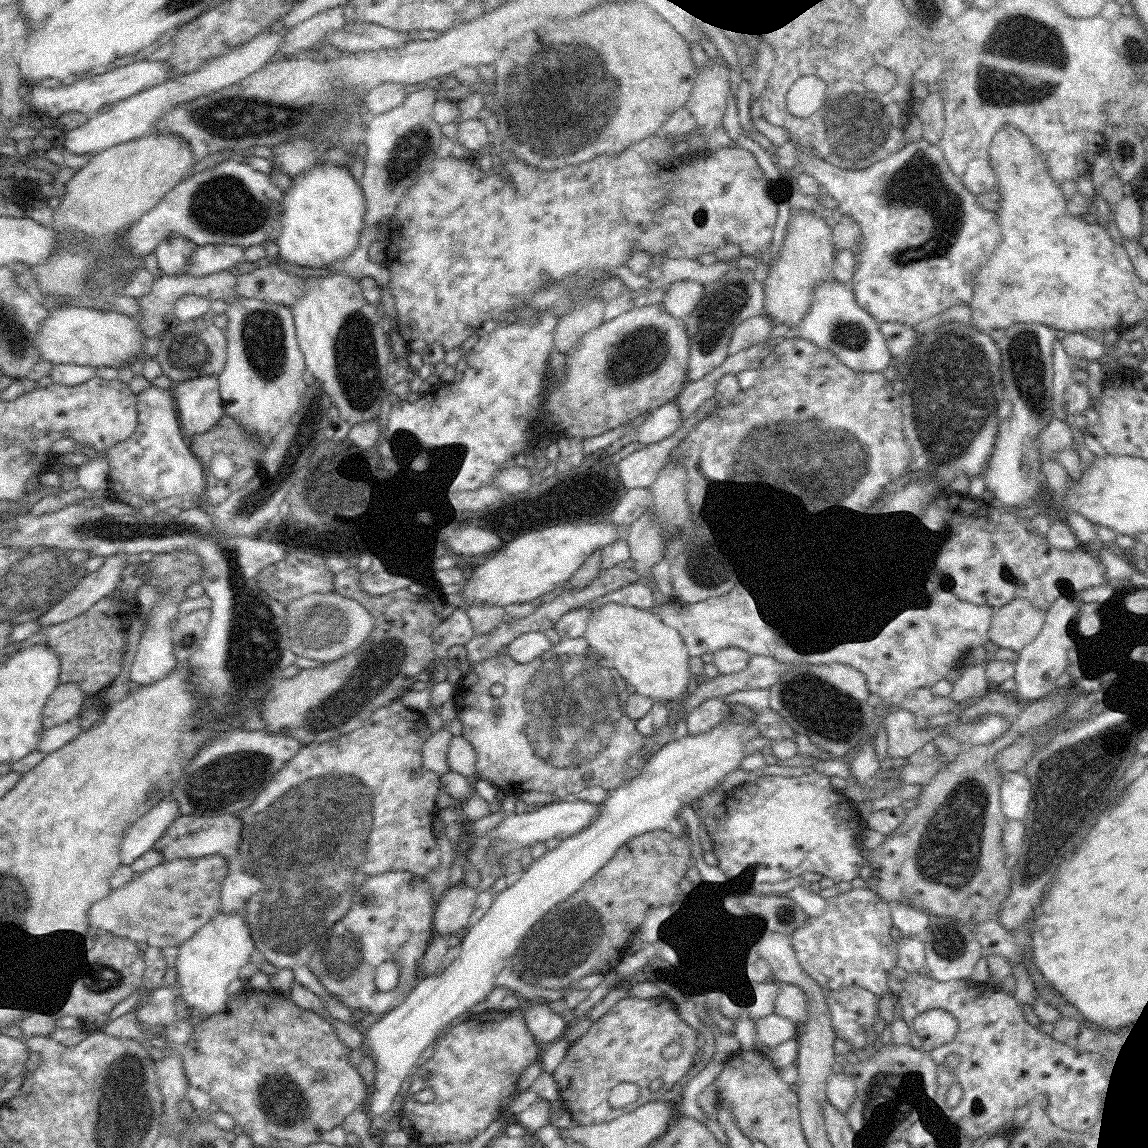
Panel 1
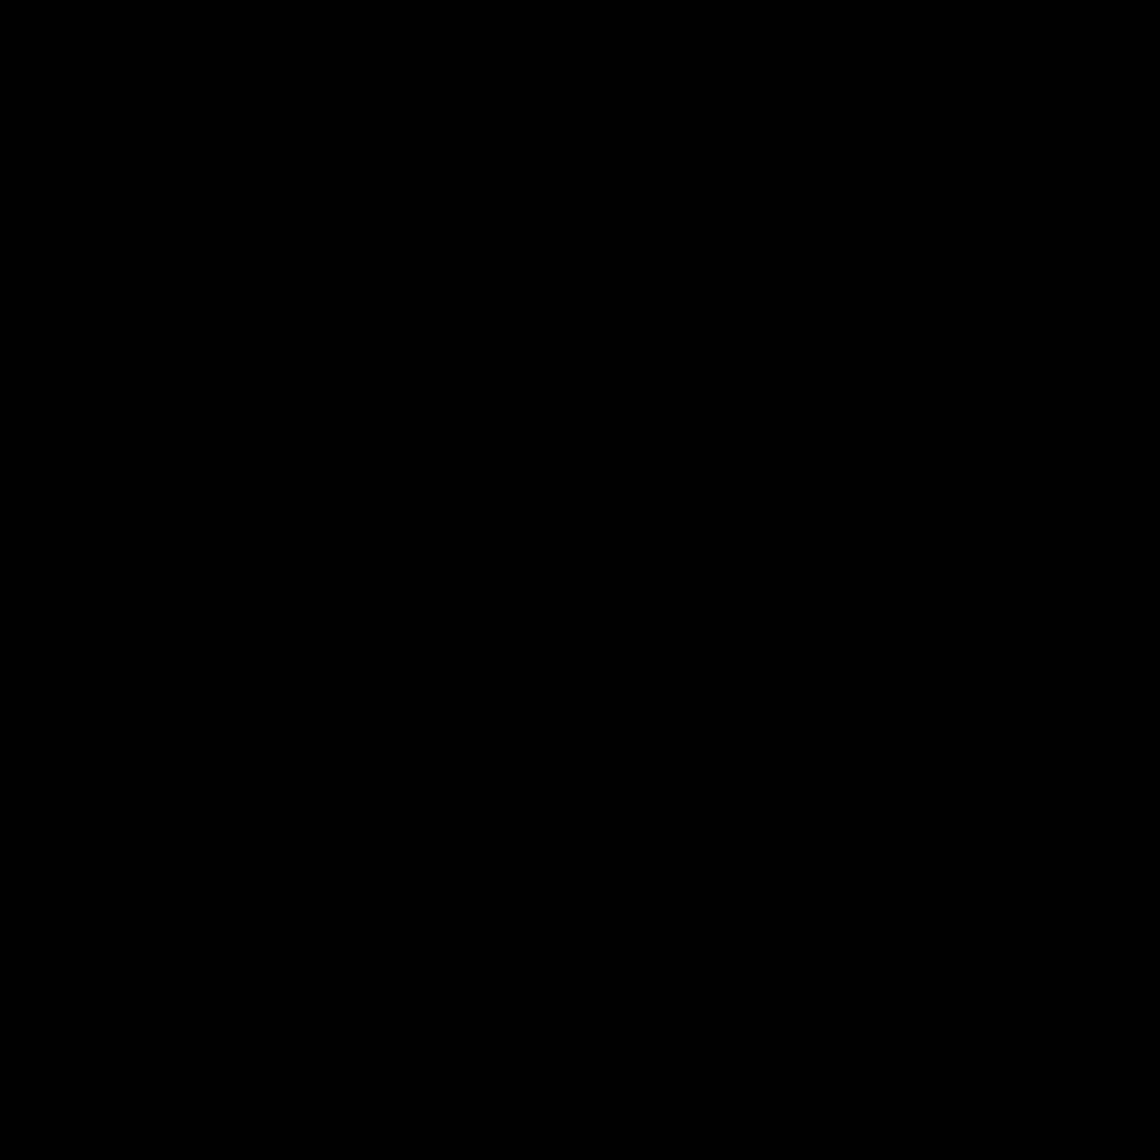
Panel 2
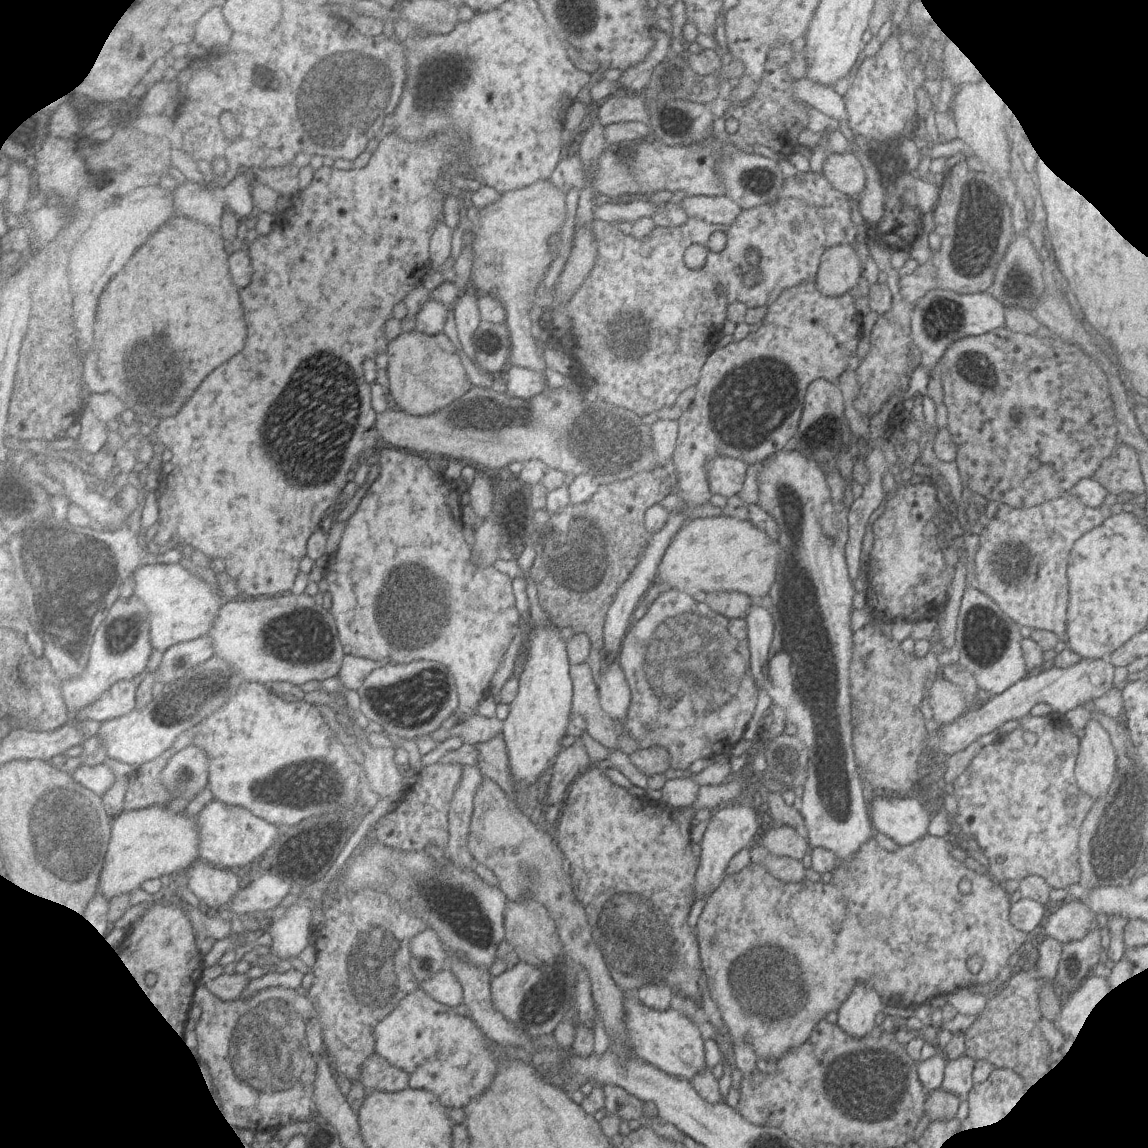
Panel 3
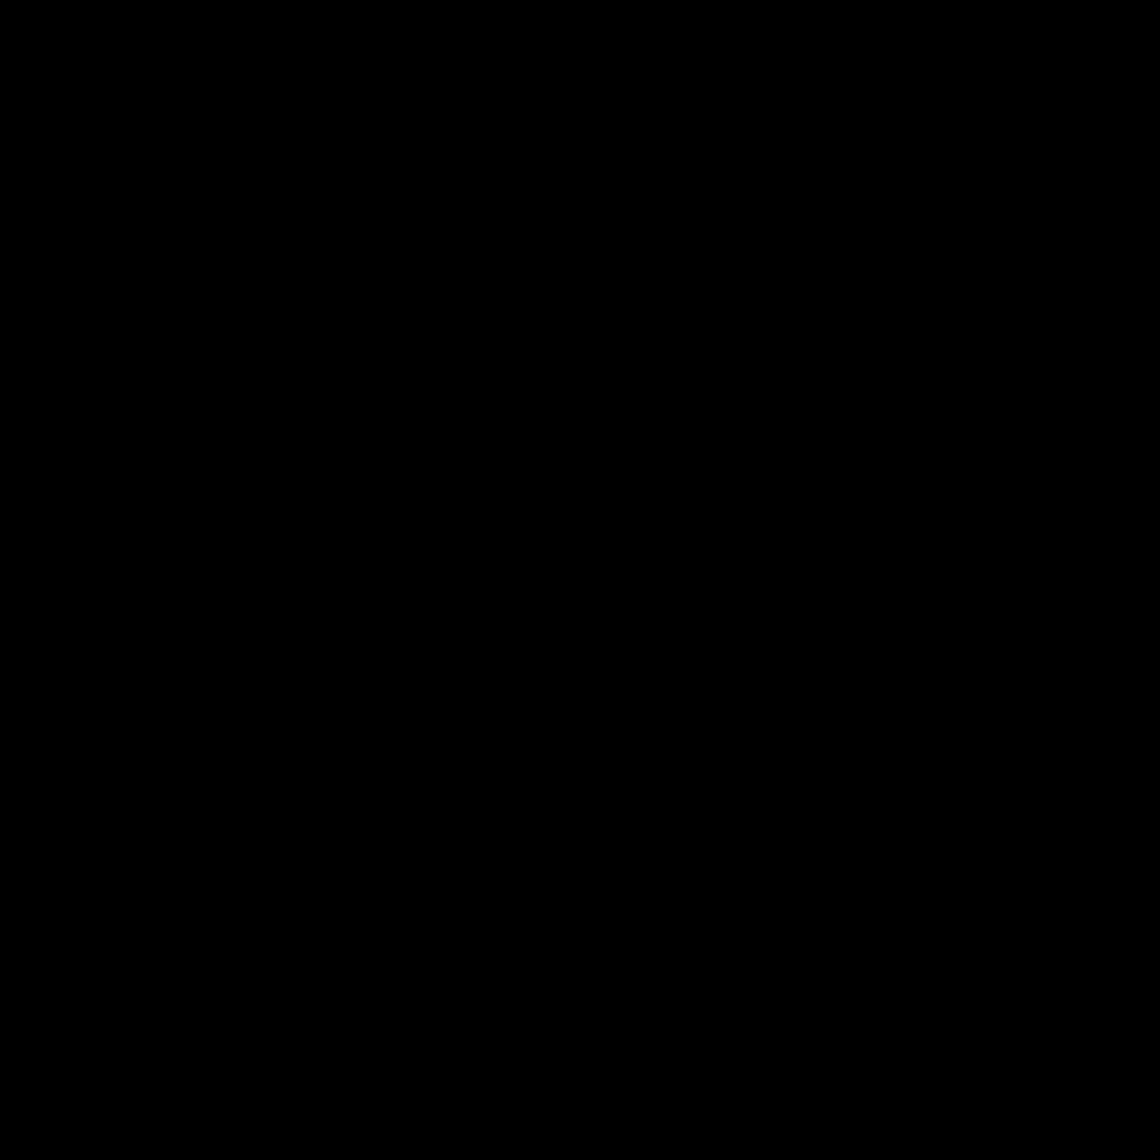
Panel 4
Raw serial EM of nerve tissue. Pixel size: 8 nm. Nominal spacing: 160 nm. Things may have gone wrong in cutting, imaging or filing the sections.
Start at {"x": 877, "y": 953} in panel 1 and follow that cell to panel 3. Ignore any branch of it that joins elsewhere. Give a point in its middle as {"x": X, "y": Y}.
{"x": 1020, "y": 566}

